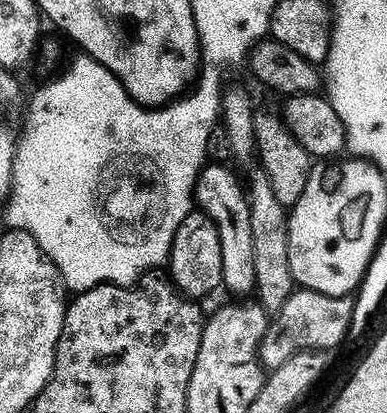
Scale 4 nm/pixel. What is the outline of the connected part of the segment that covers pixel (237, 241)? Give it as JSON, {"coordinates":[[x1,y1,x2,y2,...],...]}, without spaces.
{"coordinates":[[209,161,197,174,197,184,193,187,196,206,219,229,219,249,223,252,223,273,221,282,224,290,229,290,233,297,249,297,254,294,255,283,255,248,251,238,251,213,249,196,246,188,237,180,237,175,224,162]]}

